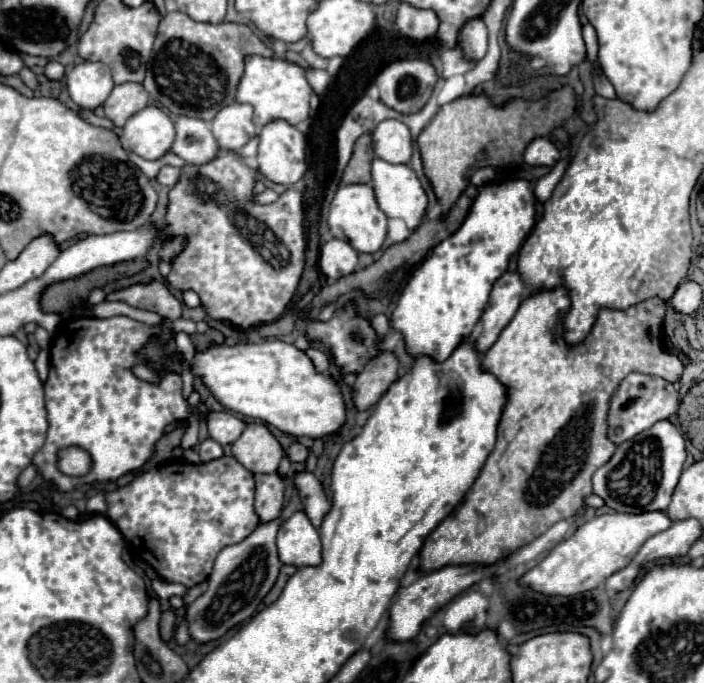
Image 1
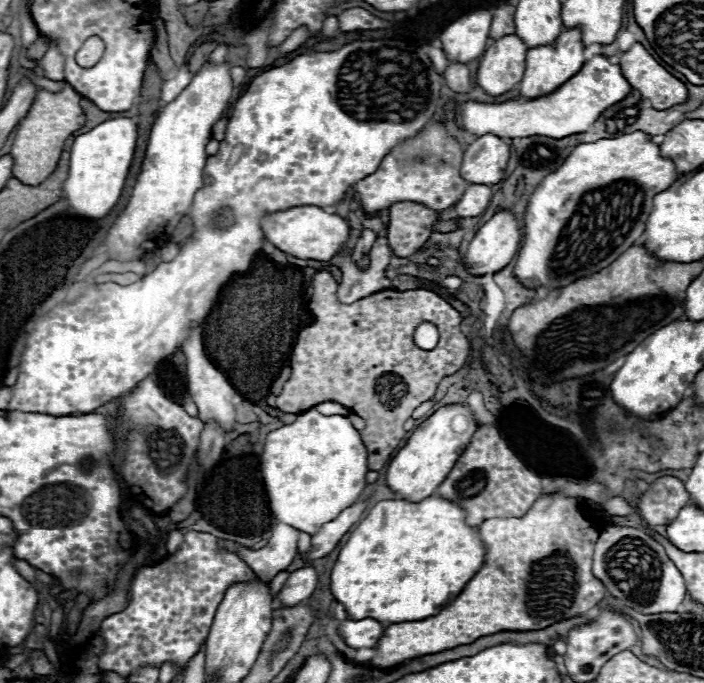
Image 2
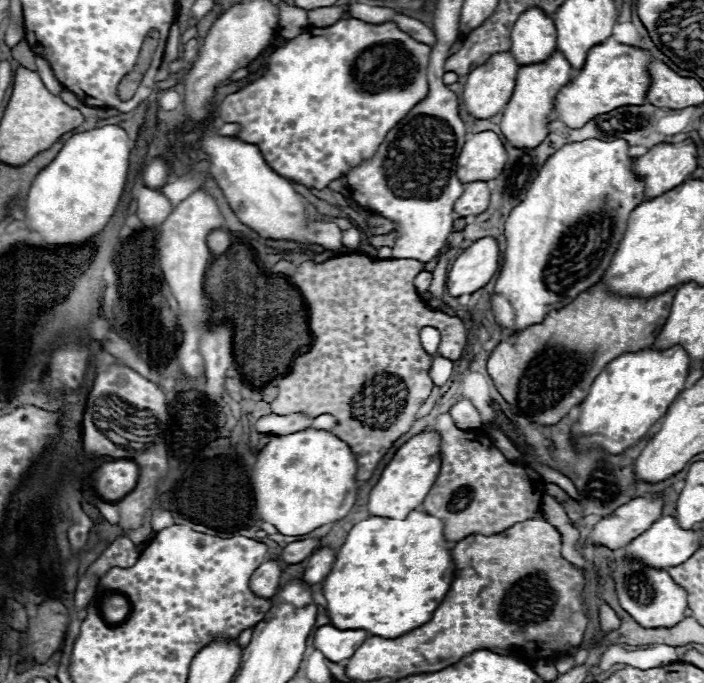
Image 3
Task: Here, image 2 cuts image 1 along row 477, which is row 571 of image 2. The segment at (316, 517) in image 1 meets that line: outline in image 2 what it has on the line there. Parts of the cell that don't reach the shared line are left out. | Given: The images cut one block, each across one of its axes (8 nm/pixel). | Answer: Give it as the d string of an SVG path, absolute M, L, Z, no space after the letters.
M302 568L292 572L278 594L280 606L296 606L302 600L310 598L316 588L316 582L318 582L318 574L314 568L306 568L306 570Z

